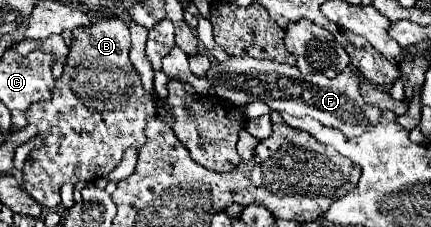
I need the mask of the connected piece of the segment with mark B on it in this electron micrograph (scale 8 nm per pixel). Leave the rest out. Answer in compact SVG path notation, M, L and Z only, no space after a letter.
M121 17L75 29L65 71L55 81L51 99L37 101L25 111L45 139L41 149L29 153L33 165L23 169L23 189L37 203L57 207L63 183L95 181L113 171L129 147L145 147L145 123L157 115L157 107L155 97L141 87L141 77L129 61L129 47L129 29Z

